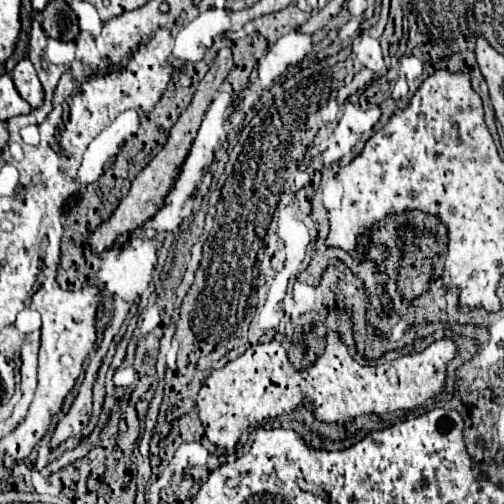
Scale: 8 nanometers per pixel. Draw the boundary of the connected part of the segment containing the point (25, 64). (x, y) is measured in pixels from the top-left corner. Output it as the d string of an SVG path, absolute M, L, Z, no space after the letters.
M25 57L21 59L15 69L11 71L11 79L15 83L15 89L19 91L19 95L35 109L43 103L43 87L39 83L39 77L35 73L35 67L31 65L31 61Z

